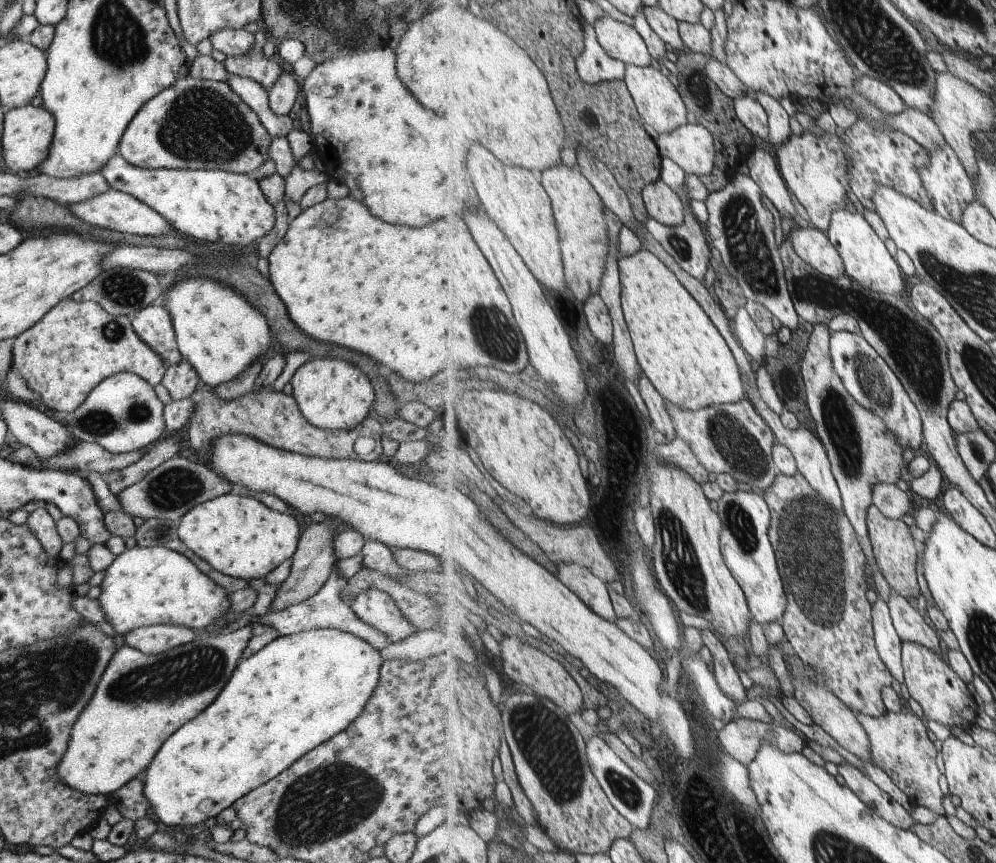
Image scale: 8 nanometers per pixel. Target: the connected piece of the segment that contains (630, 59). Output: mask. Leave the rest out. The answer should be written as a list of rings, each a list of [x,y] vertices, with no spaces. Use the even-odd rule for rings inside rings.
[[[610,16],[593,24],[599,44],[612,58],[636,66],[656,65],[645,40],[634,26],[614,20]]]

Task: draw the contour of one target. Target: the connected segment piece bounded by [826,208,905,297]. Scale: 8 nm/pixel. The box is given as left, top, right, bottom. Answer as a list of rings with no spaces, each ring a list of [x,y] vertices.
[[[846,208],[837,210],[831,216],[831,226],[826,233],[843,258],[848,277],[877,293],[885,292],[885,294],[905,297],[905,280],[903,280],[903,272],[899,268],[899,264],[895,262],[895,258],[887,250],[885,242],[877,236],[877,232],[871,228],[871,224],[865,220],[863,215],[858,212],[849,212]]]

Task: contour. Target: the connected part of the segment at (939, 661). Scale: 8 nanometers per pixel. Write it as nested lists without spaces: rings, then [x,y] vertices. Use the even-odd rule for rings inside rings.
[[[905,641],[902,642],[902,664],[905,674],[905,695],[909,695],[914,700],[917,700],[925,714],[927,714],[928,719],[942,723],[947,727],[955,728],[958,726],[961,729],[968,730],[971,726],[975,725],[975,720],[977,720],[977,702],[969,690],[966,682],[957,674],[956,670],[949,665],[946,657],[942,654],[937,654],[933,652],[931,648],[923,646],[923,644],[918,644],[917,642]]]

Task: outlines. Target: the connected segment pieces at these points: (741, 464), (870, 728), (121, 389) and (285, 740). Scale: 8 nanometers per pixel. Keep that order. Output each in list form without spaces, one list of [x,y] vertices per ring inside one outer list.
[[[662,397],[661,400],[665,404],[666,410],[671,412],[671,420],[673,420],[676,436],[683,438],[691,446],[693,454],[707,468],[707,472],[716,475],[732,474],[732,476],[735,476],[736,481],[746,484],[751,488],[751,491],[760,492],[761,494],[775,484],[776,478],[779,476],[772,454],[772,450],[777,444],[776,435],[748,398],[736,404],[711,404],[711,406],[701,408],[701,410],[685,410],[685,408],[675,406],[667,398]]]
[[[908,710],[908,714],[902,712],[885,712],[884,716],[873,717],[867,714],[857,713],[857,720],[861,722],[861,726],[865,728],[865,734],[871,742],[869,746],[870,762],[882,769],[892,780],[892,782],[908,797],[911,806],[923,807],[939,816],[945,816],[943,809],[943,790],[941,790],[941,770],[937,766],[937,748],[929,738],[929,728],[926,726],[925,720],[919,718]]]
[[[119,371],[101,379],[85,400],[70,412],[66,422],[75,440],[97,443],[113,454],[143,451],[165,435],[162,404],[153,387],[132,372]]]
[[[318,628],[306,630],[292,635],[280,635],[271,640],[249,658],[241,658],[235,666],[235,670],[231,672],[229,680],[225,682],[225,688],[221,690],[221,694],[215,698],[215,702],[211,702],[211,706],[205,708],[205,712],[201,712],[197,718],[193,718],[191,722],[187,722],[185,726],[181,726],[177,732],[173,732],[163,746],[159,748],[159,752],[155,754],[153,762],[149,764],[147,772],[144,774],[143,794],[150,804],[155,820],[159,820],[167,826],[191,826],[199,824],[203,821],[211,821],[223,809],[231,808],[233,802],[238,798],[245,796],[250,790],[257,788],[264,782],[271,780],[277,776],[282,770],[285,770],[290,764],[293,764],[300,756],[309,752],[312,748],[320,745],[322,742],[328,741],[329,738],[339,734],[341,730],[345,730],[353,720],[361,714],[365,708],[367,701],[371,698],[377,682],[379,682],[379,666],[383,660],[379,656],[379,652],[375,648],[371,648],[367,642],[359,640],[357,636],[349,634],[349,632],[341,632],[341,630]]]

